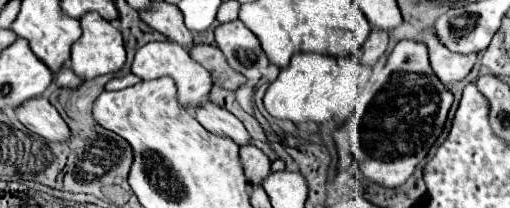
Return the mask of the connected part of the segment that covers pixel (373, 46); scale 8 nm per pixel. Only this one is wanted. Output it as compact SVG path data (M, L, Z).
M372 30L368 40L364 42L364 46L354 54L360 62L364 64L370 64L374 66L378 62L378 58L386 52L386 46L388 46L388 32L382 32L382 30Z

